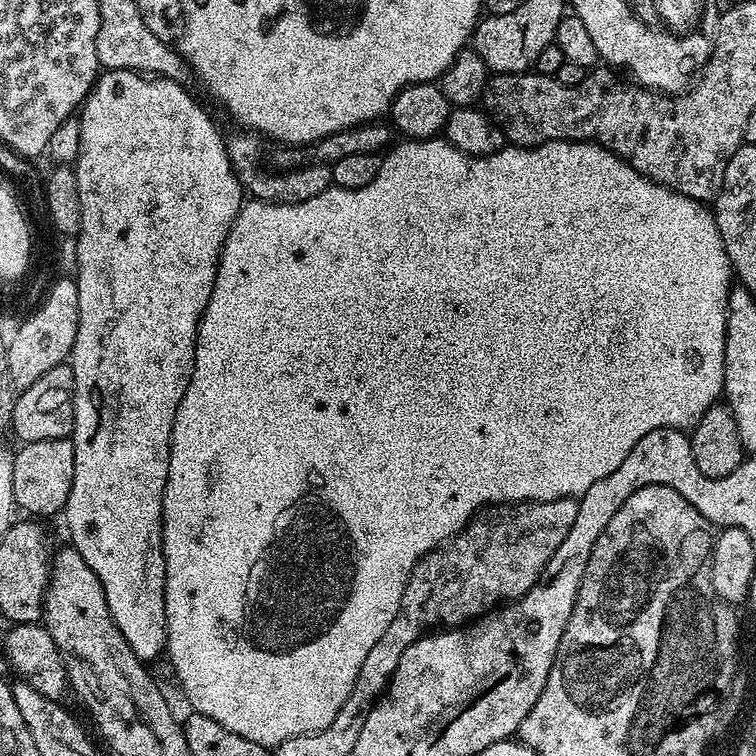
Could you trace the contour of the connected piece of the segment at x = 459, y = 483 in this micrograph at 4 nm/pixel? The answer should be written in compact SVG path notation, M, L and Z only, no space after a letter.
M444 138L405 139L400 143L404 144L398 145L393 152L388 150L383 153L374 182L370 182L370 186L362 186L362 190L333 186L322 190L322 194L314 194L314 198L306 198L306 202L272 204L269 200L248 198L241 203L232 227L224 236L214 290L206 310L200 315L200 325L196 331L194 370L186 386L186 394L182 394L182 402L172 427L170 470L162 498L162 538L166 558L164 597L168 627L166 656L172 659L176 680L185 698L192 703L192 712L206 714L206 718L214 718L218 726L226 726L226 730L234 730L234 734L242 734L242 738L250 738L250 742L258 742L258 746L266 746L270 750L276 749L292 736L326 730L326 726L334 722L334 714L342 710L342 702L346 702L350 690L354 690L354 682L358 678L358 670L362 670L366 654L370 654L374 642L386 634L390 622L394 622L394 618L400 614L402 594L416 563L427 552L458 535L477 512L497 504L582 497L586 490L590 490L590 486L594 486L594 482L618 470L622 458L626 458L626 454L630 454L630 450L634 450L634 446L638 446L638 442L646 438L650 430L695 428L702 414L706 414L706 410L710 410L710 406L721 399L724 390L726 318L728 295L734 286L734 273L713 209L707 203L678 194L638 174L638 170L631 168L621 156L615 156L601 144L592 144L588 140L551 140L537 148L503 146L488 156L471 156Z

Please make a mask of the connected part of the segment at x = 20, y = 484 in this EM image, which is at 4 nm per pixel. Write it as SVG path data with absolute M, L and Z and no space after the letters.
M71 439L30 442L21 449L12 458L17 509L32 518L63 513L70 498L70 486L74 486L74 446Z

